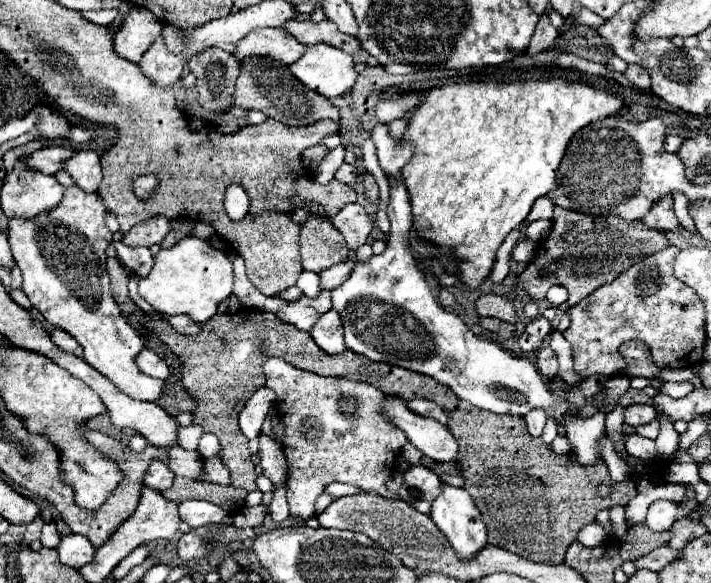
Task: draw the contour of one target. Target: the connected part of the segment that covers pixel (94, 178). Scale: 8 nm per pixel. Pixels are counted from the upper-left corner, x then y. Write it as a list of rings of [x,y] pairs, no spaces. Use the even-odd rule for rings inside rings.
[[[80,150],[70,160],[64,160],[64,170],[84,192],[96,192],[102,182],[100,158],[92,150]]]

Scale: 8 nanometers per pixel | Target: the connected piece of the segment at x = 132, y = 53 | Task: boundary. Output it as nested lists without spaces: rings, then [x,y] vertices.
[[[134,8],[126,20],[122,22],[120,30],[114,34],[114,50],[130,60],[138,62],[140,56],[158,40],[162,34],[164,24],[146,8]]]

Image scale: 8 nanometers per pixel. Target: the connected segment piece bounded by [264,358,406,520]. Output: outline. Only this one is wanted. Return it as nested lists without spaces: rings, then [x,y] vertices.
[[[268,358],[264,364],[264,376],[266,386],[276,392],[276,408],[280,420],[286,426],[286,438],[282,440],[282,448],[288,462],[286,496],[292,516],[300,516],[304,520],[316,516],[314,502],[330,482],[346,482],[358,486],[362,492],[374,492],[384,498],[396,498],[396,494],[388,490],[386,482],[394,472],[394,458],[406,444],[406,436],[400,428],[394,428],[394,424],[390,424],[382,416],[382,402],[386,398],[378,388],[344,378],[322,378],[314,372],[300,370],[282,358]]]

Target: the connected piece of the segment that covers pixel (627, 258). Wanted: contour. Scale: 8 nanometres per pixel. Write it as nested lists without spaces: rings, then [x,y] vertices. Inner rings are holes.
[[[554,206],[552,232],[540,244],[534,260],[526,266],[526,270],[514,278],[514,290],[510,290],[508,294],[496,294],[496,292],[482,294],[476,300],[476,310],[480,316],[490,316],[515,324],[518,320],[513,304],[516,292],[520,292],[522,288],[532,300],[544,300],[548,288],[554,284],[564,286],[570,294],[568,304],[576,306],[596,288],[608,284],[638,260],[666,246],[668,246],[666,234],[660,230],[646,228],[644,222],[626,222],[618,216],[588,216]]]

